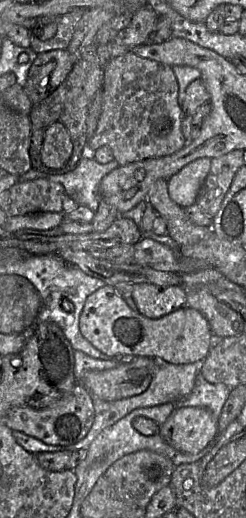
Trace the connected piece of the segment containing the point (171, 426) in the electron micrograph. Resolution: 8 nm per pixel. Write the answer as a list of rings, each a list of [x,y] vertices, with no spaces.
[[[176,407],[159,433],[176,450],[196,454],[217,439],[218,418],[207,408]]]

